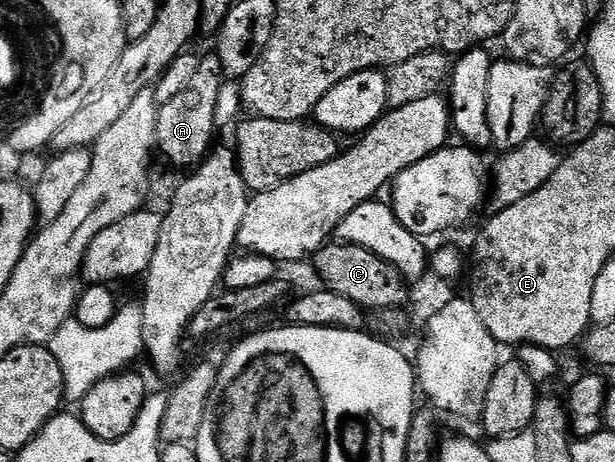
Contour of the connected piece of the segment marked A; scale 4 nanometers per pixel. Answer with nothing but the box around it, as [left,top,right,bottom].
[154,54,224,169]

